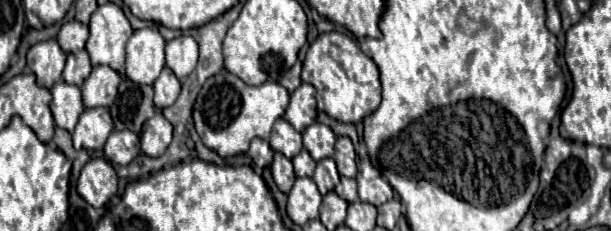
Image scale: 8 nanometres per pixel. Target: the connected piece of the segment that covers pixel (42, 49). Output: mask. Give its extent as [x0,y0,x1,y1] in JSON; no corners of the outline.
[28,39,66,89]

